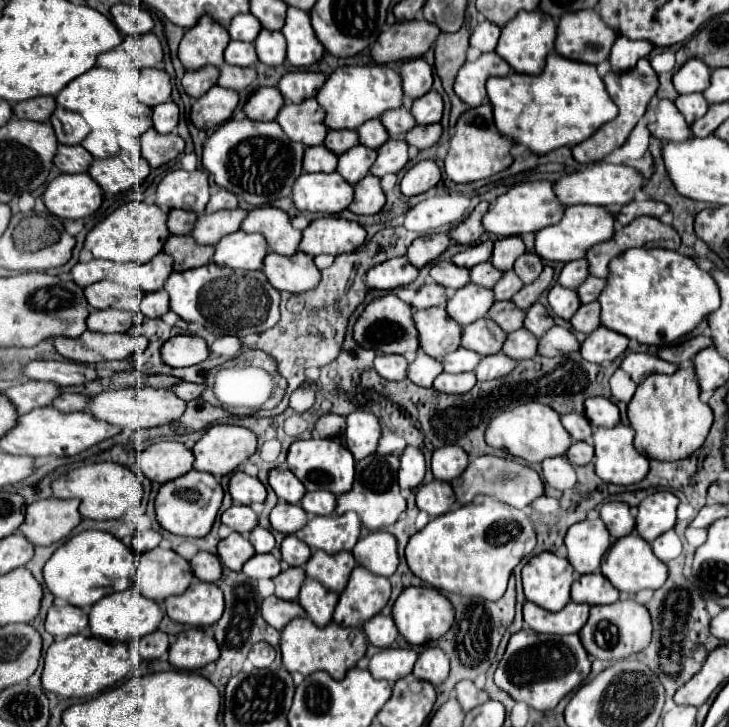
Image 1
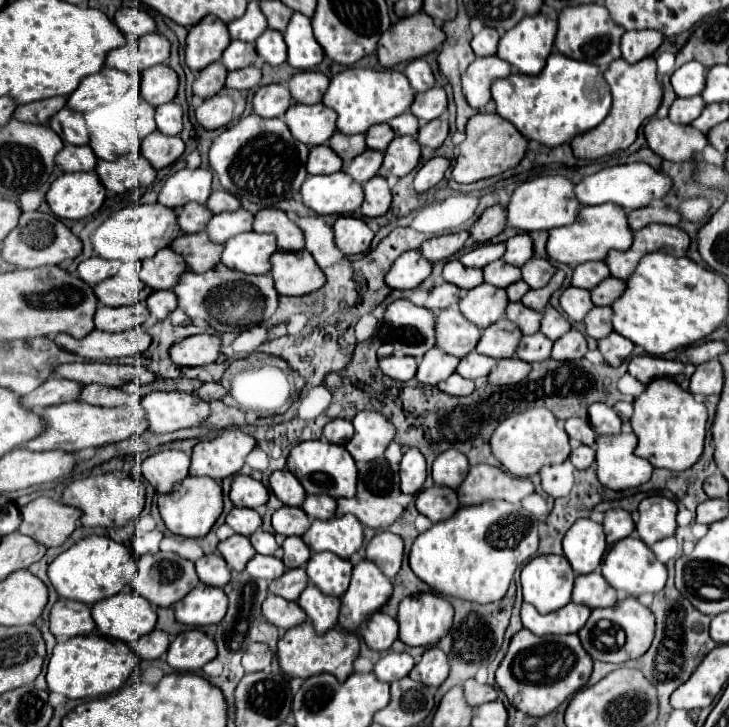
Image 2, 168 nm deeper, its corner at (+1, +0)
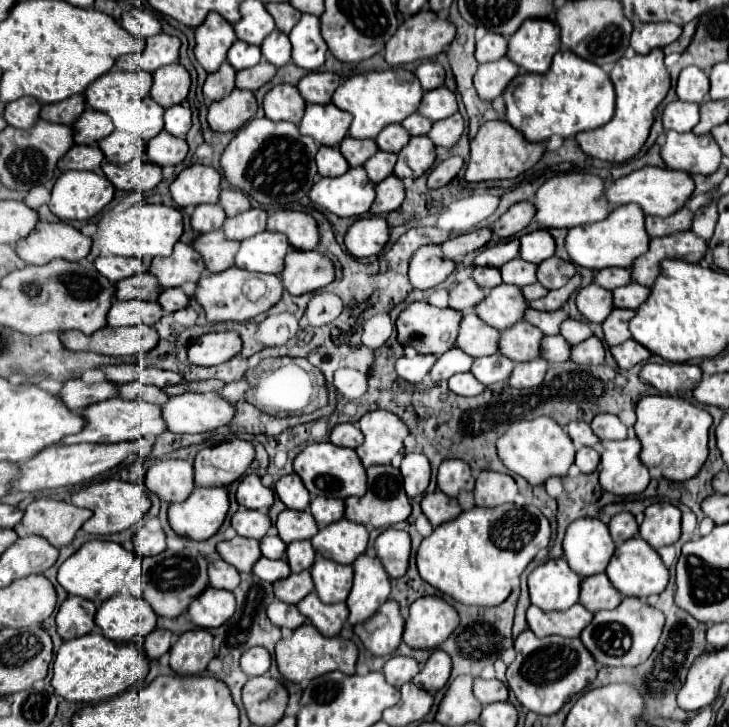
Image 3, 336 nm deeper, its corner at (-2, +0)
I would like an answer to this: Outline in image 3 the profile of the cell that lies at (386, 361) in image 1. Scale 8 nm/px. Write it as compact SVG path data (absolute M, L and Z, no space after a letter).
M417 354L417 356L413 356L413 358L407 358L407 356L401 356L397 362L395 362L395 370L397 370L397 374L403 378L403 380L407 380L407 382L411 382L411 384L419 384L425 376L427 376L427 372L431 370L431 366L435 364L435 356L421 356L421 354Z

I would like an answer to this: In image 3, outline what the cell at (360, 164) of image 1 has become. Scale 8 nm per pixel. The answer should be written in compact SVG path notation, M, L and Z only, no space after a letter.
M377 152L375 156L371 156L363 168L367 170L367 176L371 182L379 184L381 180L385 180L387 176L391 176L393 172L393 166L395 166L395 160L397 160L397 154L389 154L389 152Z

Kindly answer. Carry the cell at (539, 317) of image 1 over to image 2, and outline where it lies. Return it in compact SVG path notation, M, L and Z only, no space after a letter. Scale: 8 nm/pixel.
M554 308L544 310L544 318L542 318L542 324L540 324L540 332L546 334L550 340L556 340L556 338L564 336L570 328L572 328L570 322L560 312L556 312Z

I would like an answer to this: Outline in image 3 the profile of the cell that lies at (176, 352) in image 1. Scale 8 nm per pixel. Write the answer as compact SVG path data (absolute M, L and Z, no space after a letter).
M235 332L203 334L187 350L187 358L195 366L217 366L227 362L241 350L241 338Z

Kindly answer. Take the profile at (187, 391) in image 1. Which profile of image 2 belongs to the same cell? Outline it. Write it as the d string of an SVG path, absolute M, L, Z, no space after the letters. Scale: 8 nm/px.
M204 384L202 388L196 390L196 394L206 402L214 402L214 400L220 400L226 394L226 390L222 388L222 384Z

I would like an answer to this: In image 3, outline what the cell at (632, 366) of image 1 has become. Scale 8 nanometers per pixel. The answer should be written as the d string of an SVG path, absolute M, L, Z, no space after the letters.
M643 364L639 376L655 386L661 394L677 394L685 390L693 390L701 380L701 370L697 364Z

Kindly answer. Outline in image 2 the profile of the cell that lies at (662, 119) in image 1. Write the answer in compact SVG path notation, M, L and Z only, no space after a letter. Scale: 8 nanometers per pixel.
M668 118L664 120L652 120L644 128L648 146L664 160L672 162L690 162L696 154L700 154L708 138L694 130L692 126L674 124Z

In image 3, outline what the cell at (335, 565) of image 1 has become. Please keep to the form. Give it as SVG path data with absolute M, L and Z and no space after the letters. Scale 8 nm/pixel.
M319 556L311 568L317 596L325 604L345 602L353 586L353 566L343 566Z

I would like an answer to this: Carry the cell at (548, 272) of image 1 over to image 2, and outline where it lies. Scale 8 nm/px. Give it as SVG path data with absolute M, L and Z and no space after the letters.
M558 270L558 272L554 274L554 278L550 280L550 284L548 284L548 286L538 288L538 290L530 290L530 292L522 298L522 304L524 304L524 306L528 306L528 308L532 308L532 310L542 312L542 310L548 306L550 296L552 296L558 288L562 288L564 278L566 278L566 274L564 274L562 270Z

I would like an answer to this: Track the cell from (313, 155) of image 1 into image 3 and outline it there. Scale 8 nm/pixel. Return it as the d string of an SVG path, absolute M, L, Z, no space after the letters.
M321 146L315 156L315 162L321 176L339 176L349 170L349 164L343 154L331 146Z

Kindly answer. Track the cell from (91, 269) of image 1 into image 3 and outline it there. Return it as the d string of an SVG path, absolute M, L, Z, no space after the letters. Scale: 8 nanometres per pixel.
M99 256L95 260L95 268L101 276L105 276L113 284L143 270L139 258L121 258L121 256Z

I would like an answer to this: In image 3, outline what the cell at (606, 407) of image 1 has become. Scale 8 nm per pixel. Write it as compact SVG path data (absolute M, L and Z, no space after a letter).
M597 414L591 422L591 428L601 440L623 440L623 438L627 438L627 428L615 414Z

